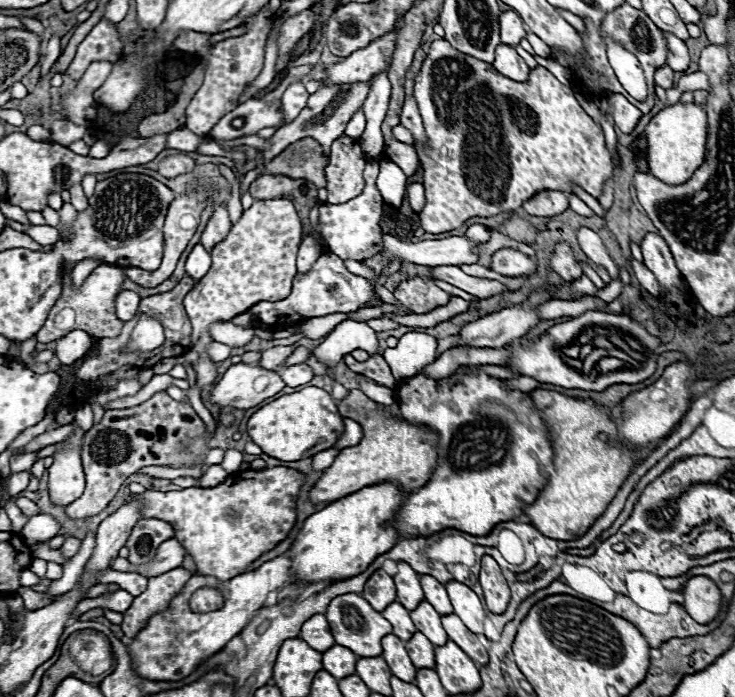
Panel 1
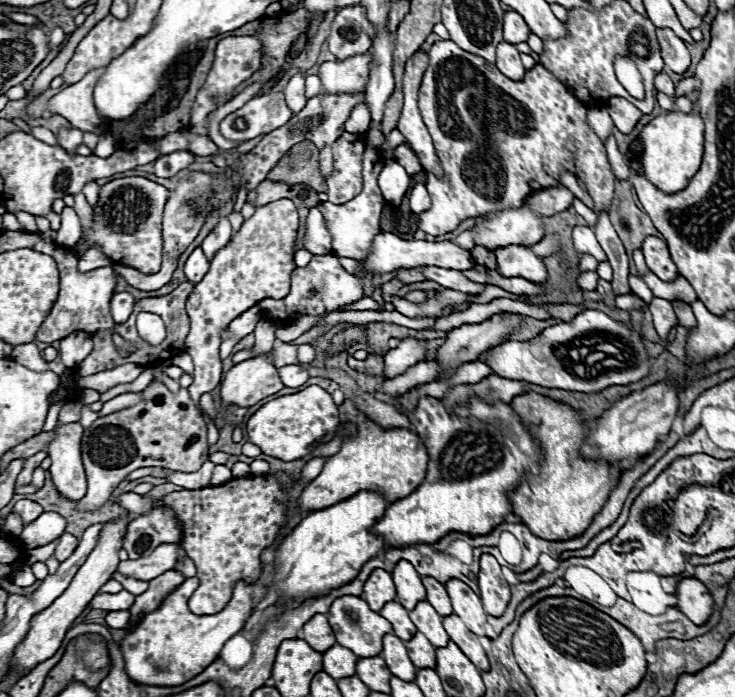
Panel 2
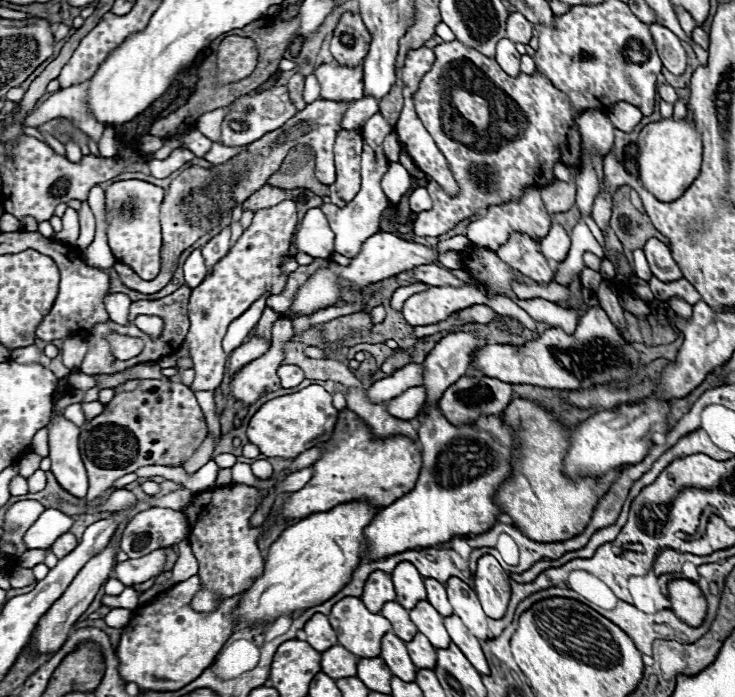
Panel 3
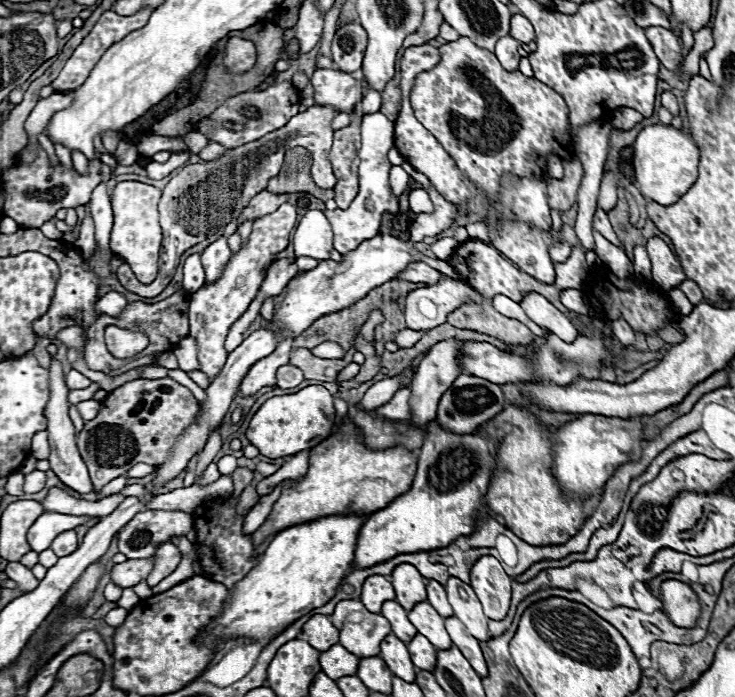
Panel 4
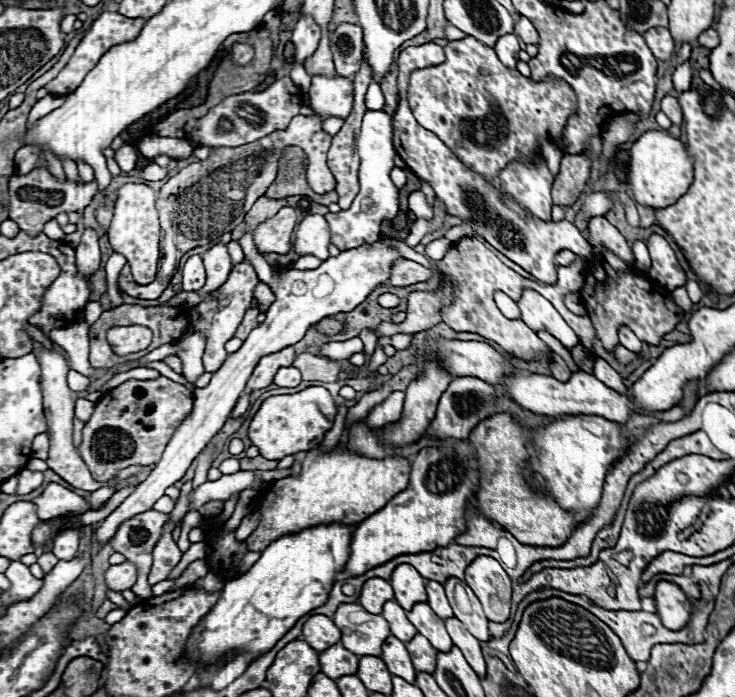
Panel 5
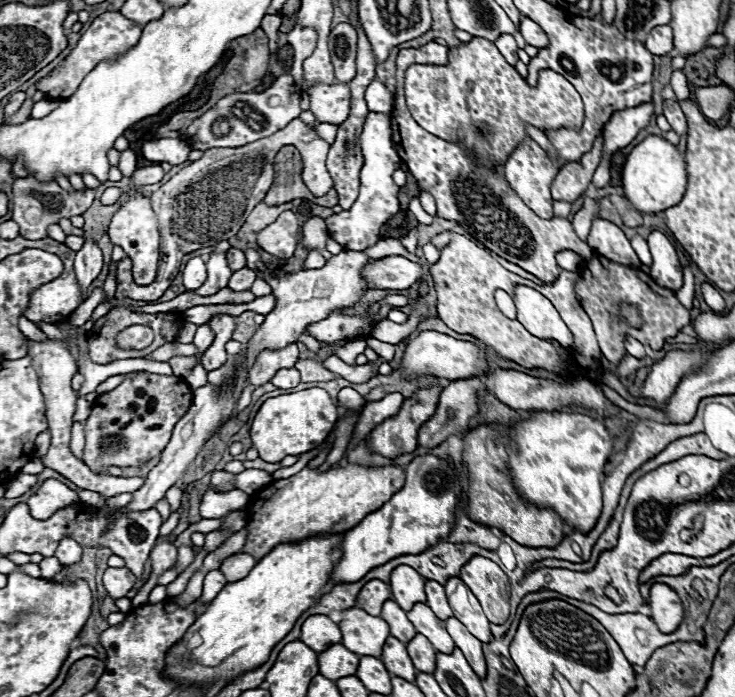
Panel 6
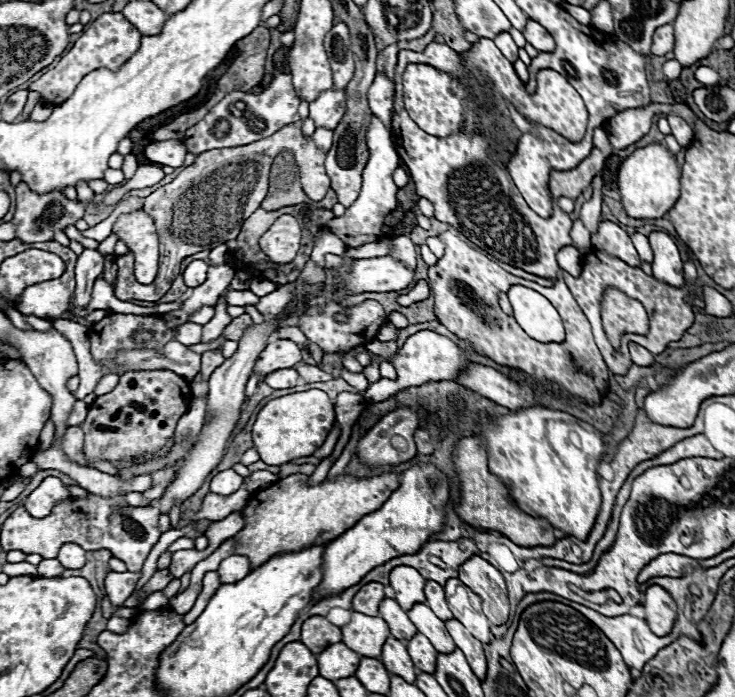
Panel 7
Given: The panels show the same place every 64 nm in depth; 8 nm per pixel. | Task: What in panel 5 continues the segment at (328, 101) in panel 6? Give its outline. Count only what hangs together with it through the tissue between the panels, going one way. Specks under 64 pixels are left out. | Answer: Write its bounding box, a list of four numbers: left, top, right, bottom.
[310,76,352,118]

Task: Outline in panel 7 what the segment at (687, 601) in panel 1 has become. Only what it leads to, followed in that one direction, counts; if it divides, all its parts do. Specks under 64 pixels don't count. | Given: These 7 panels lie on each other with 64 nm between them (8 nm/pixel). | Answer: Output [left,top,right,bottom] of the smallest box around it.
[642,586,676,636]

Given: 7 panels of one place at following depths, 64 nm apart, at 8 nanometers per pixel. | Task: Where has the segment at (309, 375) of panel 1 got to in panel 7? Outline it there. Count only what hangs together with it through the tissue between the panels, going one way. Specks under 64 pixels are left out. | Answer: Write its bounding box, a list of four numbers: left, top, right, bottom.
[264,368,298,390]

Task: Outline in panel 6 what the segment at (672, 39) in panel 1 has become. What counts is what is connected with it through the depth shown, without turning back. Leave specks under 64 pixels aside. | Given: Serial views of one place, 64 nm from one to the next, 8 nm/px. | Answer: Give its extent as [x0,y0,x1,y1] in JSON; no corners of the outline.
[646,26,672,56]

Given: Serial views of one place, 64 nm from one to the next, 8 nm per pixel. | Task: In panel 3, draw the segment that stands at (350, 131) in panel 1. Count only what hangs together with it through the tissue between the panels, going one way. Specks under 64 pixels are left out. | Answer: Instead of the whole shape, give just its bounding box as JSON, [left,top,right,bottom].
[340,96,378,130]

